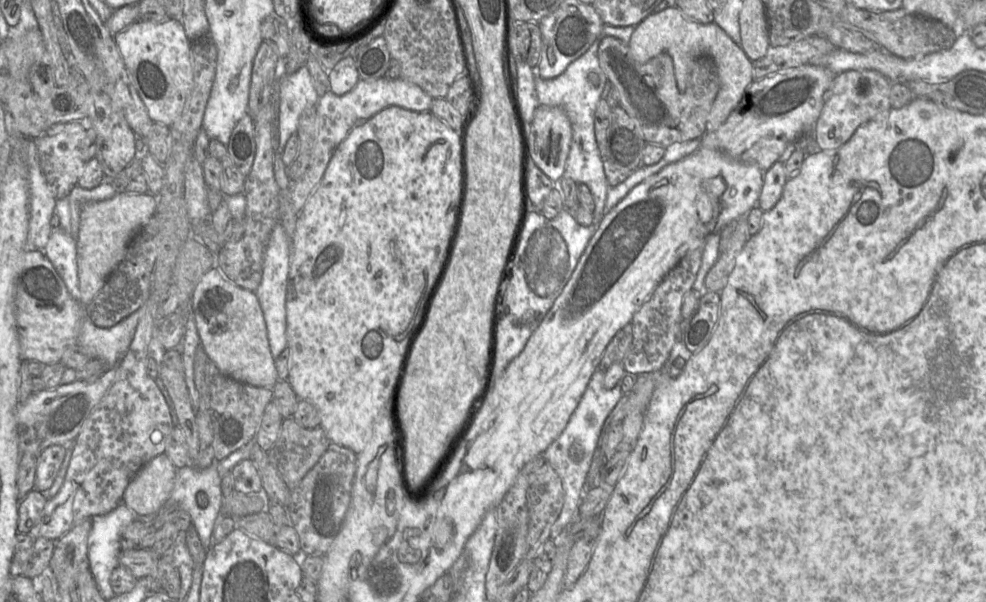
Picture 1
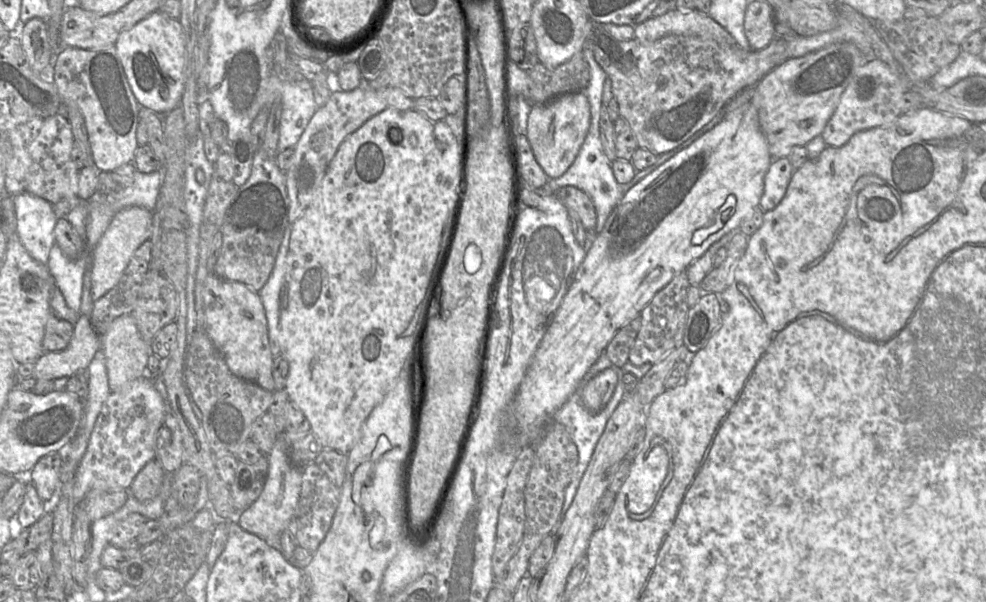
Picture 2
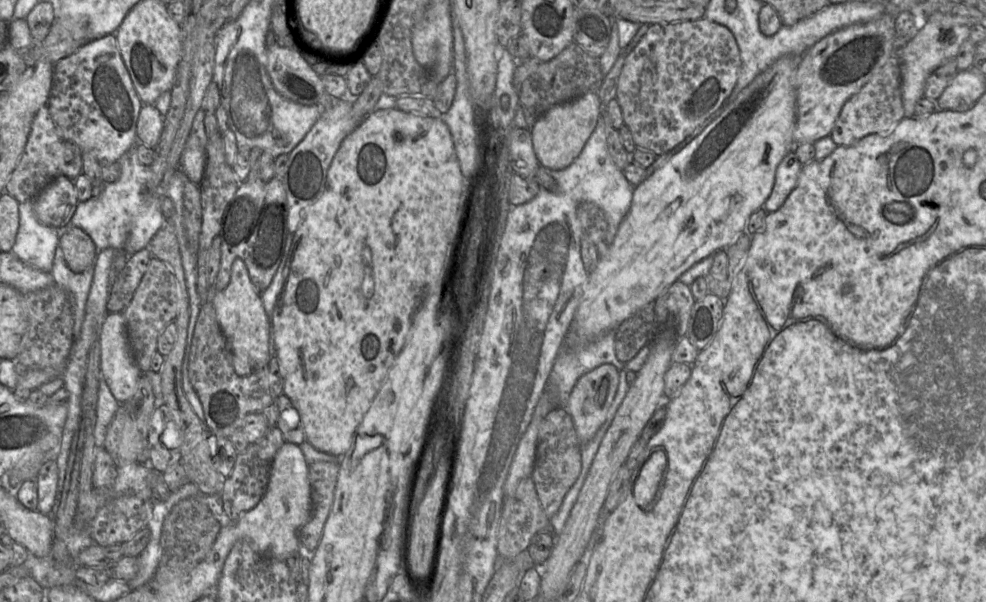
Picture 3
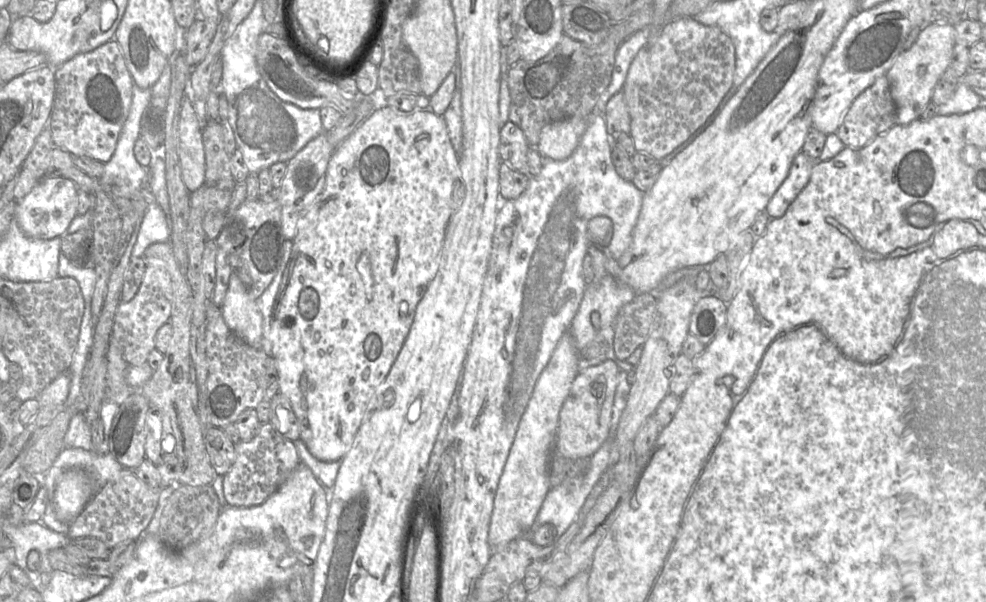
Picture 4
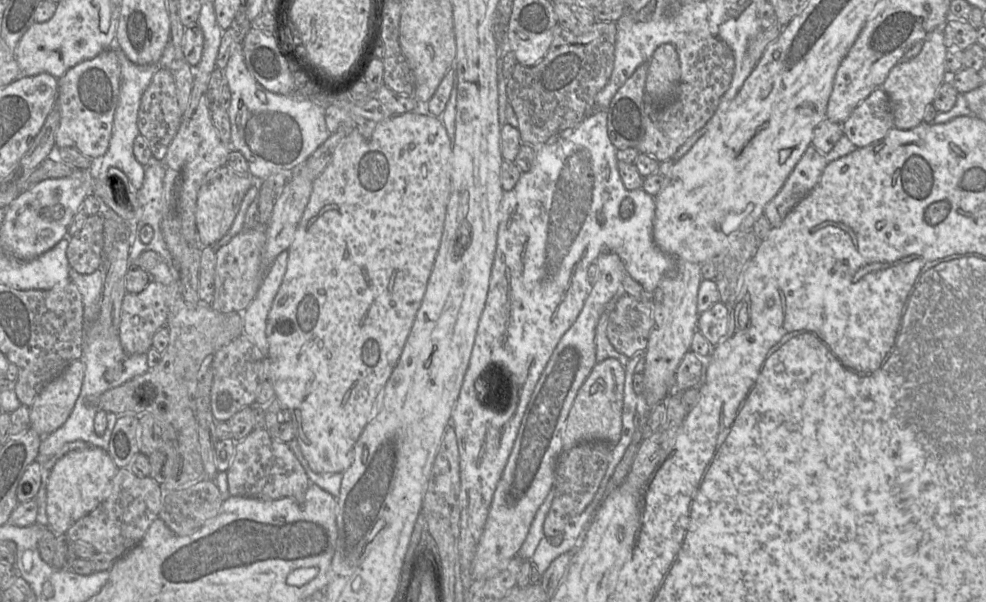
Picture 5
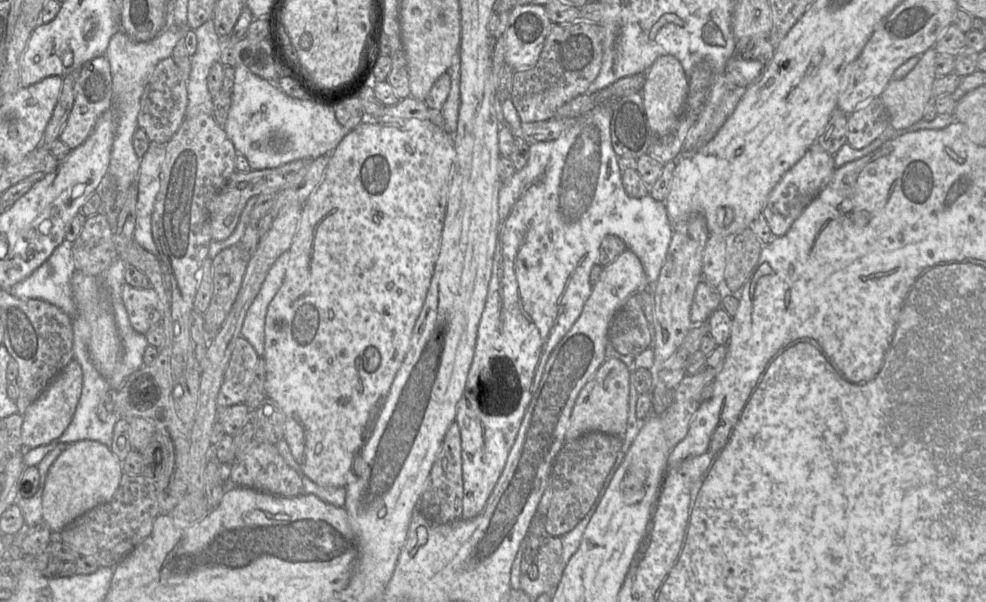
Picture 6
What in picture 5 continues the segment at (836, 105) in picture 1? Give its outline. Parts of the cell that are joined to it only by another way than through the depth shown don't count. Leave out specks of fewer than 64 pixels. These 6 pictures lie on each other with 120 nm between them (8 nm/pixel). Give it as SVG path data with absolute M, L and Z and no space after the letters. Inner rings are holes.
M876 88L841 125L843 135L857 148L883 139L894 127L890 99L883 88Z

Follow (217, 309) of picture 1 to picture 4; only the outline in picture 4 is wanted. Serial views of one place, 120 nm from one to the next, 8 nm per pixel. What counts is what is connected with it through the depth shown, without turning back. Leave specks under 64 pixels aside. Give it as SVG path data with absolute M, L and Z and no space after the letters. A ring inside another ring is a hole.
M232 273L228 290L220 306L226 325L245 343L261 348L263 318L256 299L249 297L240 278Z

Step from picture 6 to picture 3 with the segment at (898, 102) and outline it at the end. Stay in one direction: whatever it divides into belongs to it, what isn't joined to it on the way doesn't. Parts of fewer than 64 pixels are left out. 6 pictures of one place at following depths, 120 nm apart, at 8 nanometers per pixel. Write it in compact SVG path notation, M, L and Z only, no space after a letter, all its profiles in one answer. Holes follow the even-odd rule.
M934 14L922 22L922 28L900 51L901 93L905 117L915 116L915 104L924 97L928 76L946 61L955 58L961 44L969 35L969 26L957 23L952 16L946 14Z

